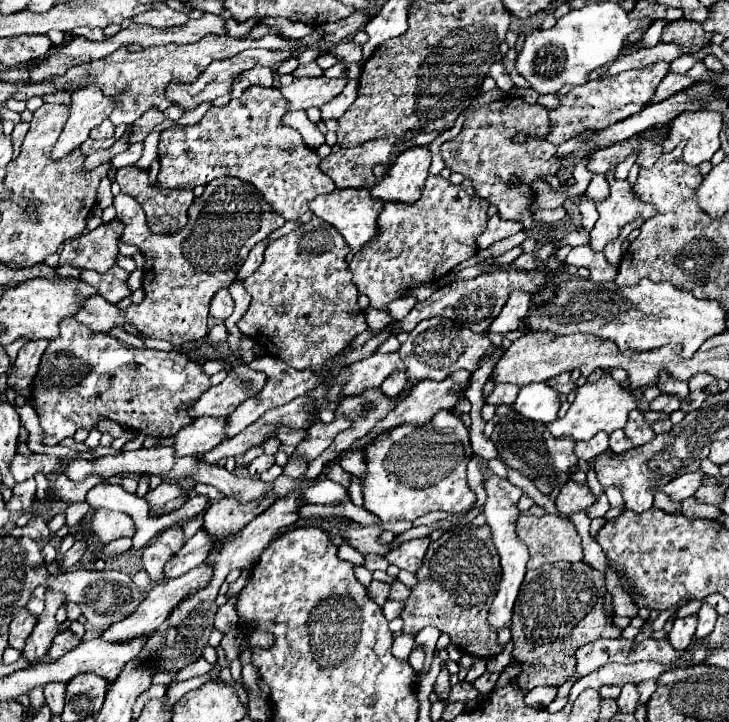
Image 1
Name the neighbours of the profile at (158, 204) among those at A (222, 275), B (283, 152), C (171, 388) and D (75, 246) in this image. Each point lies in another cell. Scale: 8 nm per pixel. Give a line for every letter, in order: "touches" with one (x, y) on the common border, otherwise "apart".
A: touches (145, 216)
B: touches (173, 188)
C: apart
D: apart

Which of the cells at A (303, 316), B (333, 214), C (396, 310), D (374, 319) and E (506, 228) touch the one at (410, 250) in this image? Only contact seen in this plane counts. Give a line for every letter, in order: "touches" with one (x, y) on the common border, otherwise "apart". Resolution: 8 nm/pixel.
A: touches (352, 279)
B: touches (363, 248)
C: touches (391, 302)
D: touches (379, 309)
E: touches (480, 235)

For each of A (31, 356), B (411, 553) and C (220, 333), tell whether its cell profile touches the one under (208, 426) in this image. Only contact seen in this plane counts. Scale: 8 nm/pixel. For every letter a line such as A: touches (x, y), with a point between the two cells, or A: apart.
A: apart
B: apart
C: apart

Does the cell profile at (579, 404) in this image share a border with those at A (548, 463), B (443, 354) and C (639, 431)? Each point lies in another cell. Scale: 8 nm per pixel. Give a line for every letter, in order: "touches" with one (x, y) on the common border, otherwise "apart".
A: touches (557, 436)
B: apart
C: touches (627, 417)

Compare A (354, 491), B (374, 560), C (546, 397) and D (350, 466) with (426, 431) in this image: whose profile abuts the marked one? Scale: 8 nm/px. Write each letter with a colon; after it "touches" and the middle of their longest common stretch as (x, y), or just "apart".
A: touches (361, 493)
B: apart
C: apart
D: touches (364, 464)

